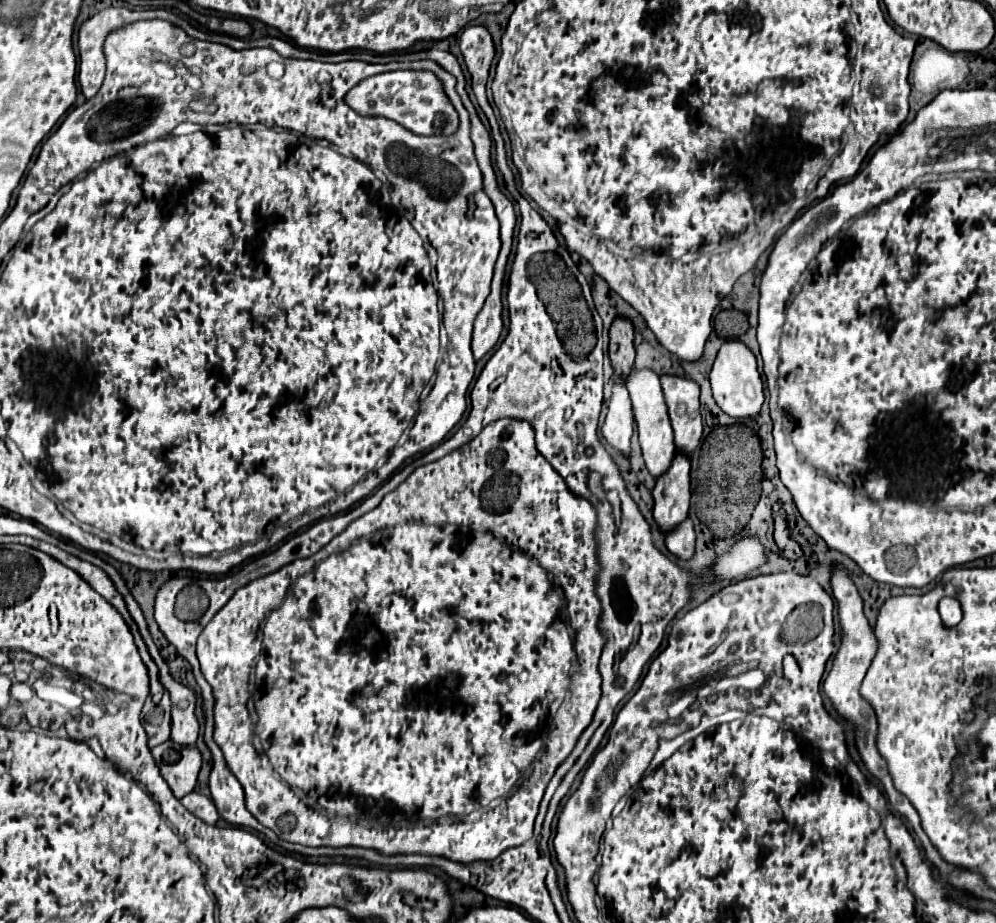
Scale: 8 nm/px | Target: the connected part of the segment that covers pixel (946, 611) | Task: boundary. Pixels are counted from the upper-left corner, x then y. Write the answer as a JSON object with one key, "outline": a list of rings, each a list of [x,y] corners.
{"outline":[[[944,598],[940,602],[940,616],[946,626],[956,626],[962,620],[962,610],[960,604],[954,598]]]}

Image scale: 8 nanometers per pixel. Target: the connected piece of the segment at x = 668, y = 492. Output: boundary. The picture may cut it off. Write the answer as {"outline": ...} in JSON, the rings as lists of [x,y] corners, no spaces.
{"outline":[[[676,452],[670,468],[656,478],[654,518],[662,532],[676,526],[690,510],[690,458]]]}

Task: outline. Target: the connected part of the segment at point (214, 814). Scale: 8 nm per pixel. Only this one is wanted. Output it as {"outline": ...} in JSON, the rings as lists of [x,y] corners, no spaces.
{"outline":[[[190,792],[188,796],[184,796],[182,800],[182,806],[188,808],[192,814],[196,814],[198,818],[202,818],[206,824],[216,824],[220,820],[220,814],[214,806],[214,802],[198,792]]]}

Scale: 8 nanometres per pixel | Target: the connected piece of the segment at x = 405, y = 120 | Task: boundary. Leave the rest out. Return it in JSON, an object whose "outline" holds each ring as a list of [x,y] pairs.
{"outline":[[[394,70],[364,78],[346,94],[346,100],[356,100],[354,112],[394,120],[416,136],[452,136],[458,130],[458,112],[450,104],[442,80],[428,70]]]}

